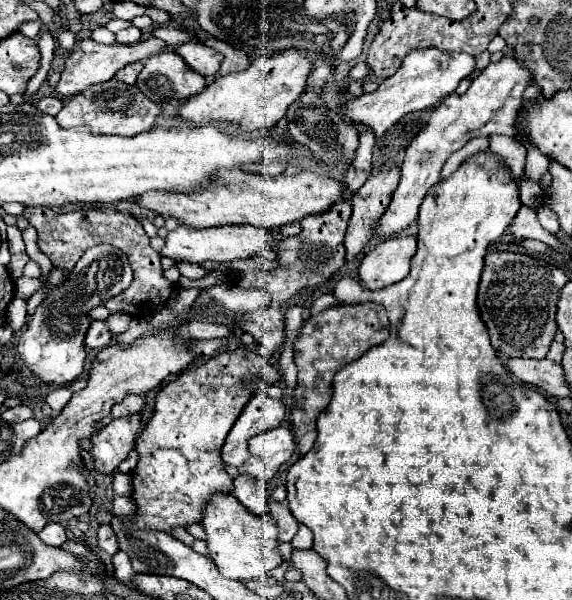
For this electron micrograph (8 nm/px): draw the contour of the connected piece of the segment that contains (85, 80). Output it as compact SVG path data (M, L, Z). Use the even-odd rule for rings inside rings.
M149 38L149 40L137 42L133 46L123 46L123 44L103 46L103 44L97 44L93 40L81 40L81 42L75 44L75 48L71 52L71 58L65 62L65 70L61 72L61 80L57 82L57 86L53 88L53 92L59 98L69 98L69 96L81 94L83 90L87 90L93 84L101 84L101 82L111 80L121 66L127 66L129 62L145 60L145 58L161 52L163 48L165 48L165 42L157 40L157 38Z

